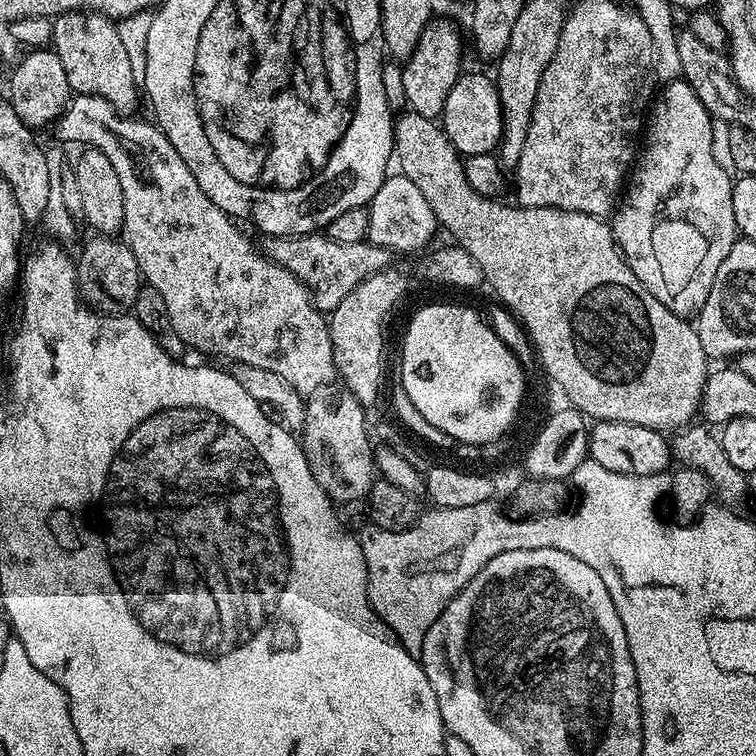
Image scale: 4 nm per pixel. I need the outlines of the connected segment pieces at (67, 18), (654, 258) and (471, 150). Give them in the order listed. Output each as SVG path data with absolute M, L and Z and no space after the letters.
M64 12L52 20L50 44L58 62L62 62L62 70L66 70L66 82L71 86L73 93L106 98L106 102L110 102L110 106L114 106L121 114L132 114L137 111L135 108L138 86L134 82L134 70L130 70L130 57L126 55L126 46L122 38L118 38L116 24L108 17L97 12Z
M683 78L667 81L661 88L664 89L661 92L659 89L658 99L651 109L642 136L638 163L630 176L633 188L629 187L623 193L610 223L616 245L623 252L630 270L634 270L638 282L642 282L642 286L646 286L646 290L650 290L650 294L662 302L662 306L674 314L692 318L699 314L702 306L706 306L706 298L710 298L710 286L714 286L718 266L726 262L726 254L730 254L738 239L732 205L734 180L728 177L729 169L722 167L714 158L714 118L706 106L702 106L698 94L694 94L694 90Z
M465 71L461 74L454 82L450 94L446 94L442 127L461 157L495 153L504 129L495 79L491 75L483 76L480 72Z

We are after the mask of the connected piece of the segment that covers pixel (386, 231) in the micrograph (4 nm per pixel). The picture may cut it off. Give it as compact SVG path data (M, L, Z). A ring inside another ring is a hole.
M402 174L385 178L366 207L370 218L368 240L393 254L416 252L424 247L427 249L432 235L438 232L436 215L430 210L430 202L426 202L426 198L422 198L422 190L418 190L418 186Z

